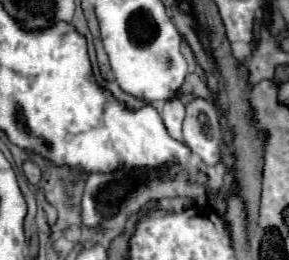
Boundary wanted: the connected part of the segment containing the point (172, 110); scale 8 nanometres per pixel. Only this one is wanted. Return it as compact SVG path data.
M170 98L164 104L162 120L166 124L166 130L172 138L182 140L182 120L184 120L184 104L178 98Z

